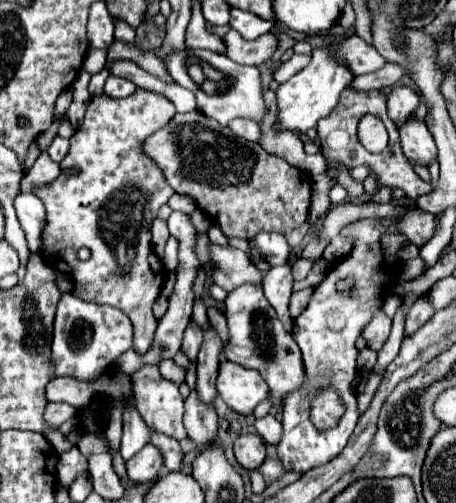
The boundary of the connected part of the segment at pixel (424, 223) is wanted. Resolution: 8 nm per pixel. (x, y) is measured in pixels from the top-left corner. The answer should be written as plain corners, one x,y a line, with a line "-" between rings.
413,209
399,218
397,232
405,234
411,244
421,248
429,242
435,230
435,216
423,210

